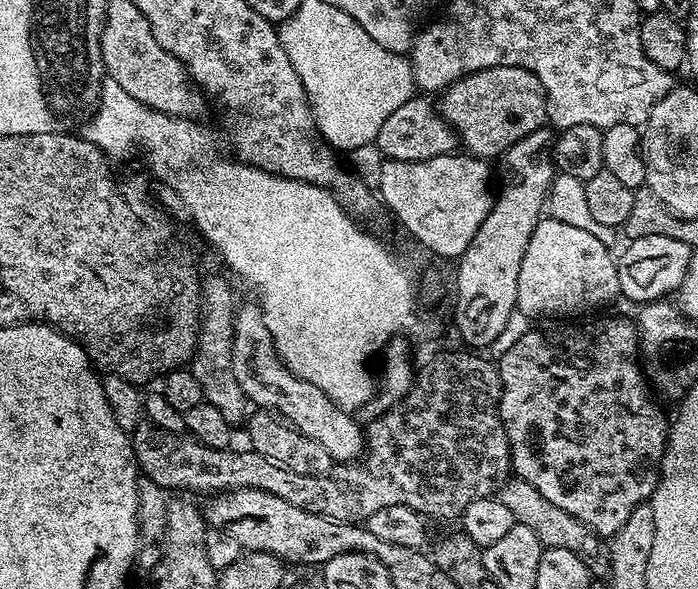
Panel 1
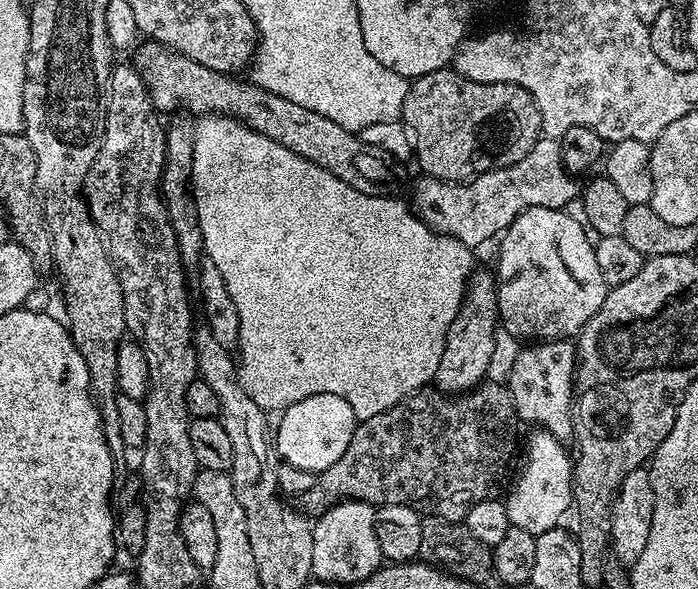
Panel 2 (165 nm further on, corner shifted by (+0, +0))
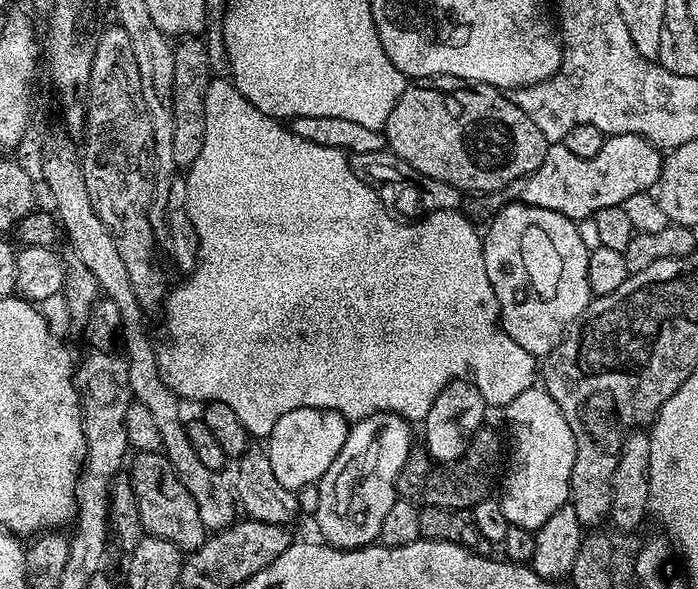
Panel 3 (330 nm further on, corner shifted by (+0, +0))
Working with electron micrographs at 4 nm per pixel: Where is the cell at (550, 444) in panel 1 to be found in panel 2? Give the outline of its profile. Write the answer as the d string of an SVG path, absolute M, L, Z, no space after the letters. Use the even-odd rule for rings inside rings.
M567 339L532 342L521 347L518 358L514 358L514 370L510 370L506 387L512 393L516 415L528 426L539 426L557 438L572 435L572 386L576 375L576 345Z

